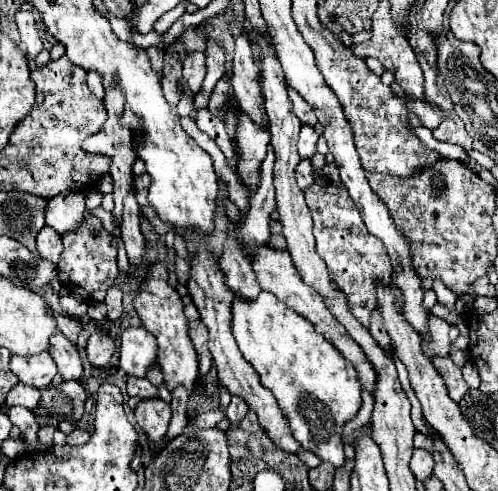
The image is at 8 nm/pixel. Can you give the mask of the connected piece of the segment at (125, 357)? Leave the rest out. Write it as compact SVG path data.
M127 327L119 333L121 369L133 377L145 377L149 365L155 363L157 343L144 327Z

